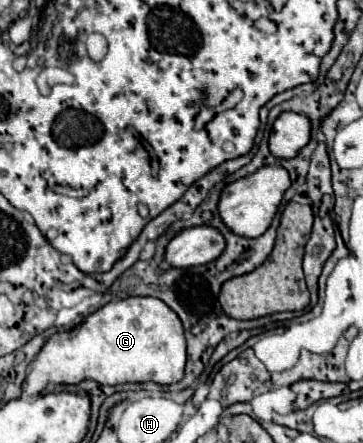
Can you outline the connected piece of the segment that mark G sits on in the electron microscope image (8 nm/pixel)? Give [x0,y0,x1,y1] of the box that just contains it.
[24,297,186,397]

